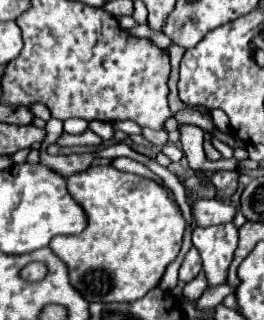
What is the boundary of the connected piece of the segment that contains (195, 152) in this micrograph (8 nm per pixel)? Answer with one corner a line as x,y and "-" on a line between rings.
180,123
178,127
180,133
180,143
182,143
182,151
188,157
188,163
196,172
215,172
217,170
235,170
239,163
234,157
230,159
221,158
218,161
208,161
202,149
202,137
204,131
196,125
186,125

